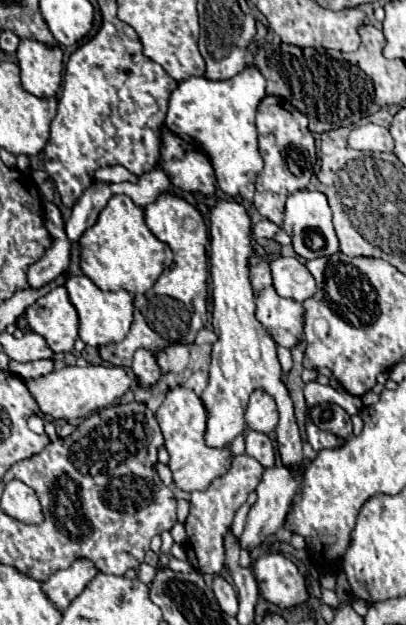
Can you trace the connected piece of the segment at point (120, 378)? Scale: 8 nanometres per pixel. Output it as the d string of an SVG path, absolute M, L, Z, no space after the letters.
M87 365L87 367L63 367L39 379L27 381L29 391L37 397L43 413L49 413L53 419L75 419L87 417L93 411L99 411L107 405L117 403L133 385L133 379L123 367L115 365Z

